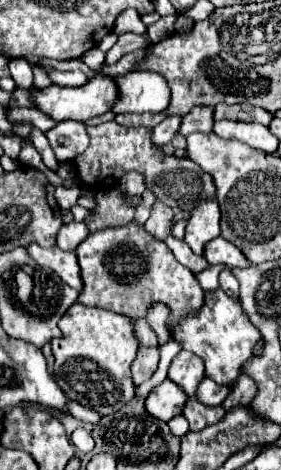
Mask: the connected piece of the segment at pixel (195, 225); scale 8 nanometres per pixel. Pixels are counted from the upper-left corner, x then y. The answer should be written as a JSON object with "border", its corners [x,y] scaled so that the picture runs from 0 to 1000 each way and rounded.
{"border":[[[726,426],[683,447],[655,511],[683,536],[719,540],[726,519],[769,502],[783,502],[783,443],[769,426]]]}

